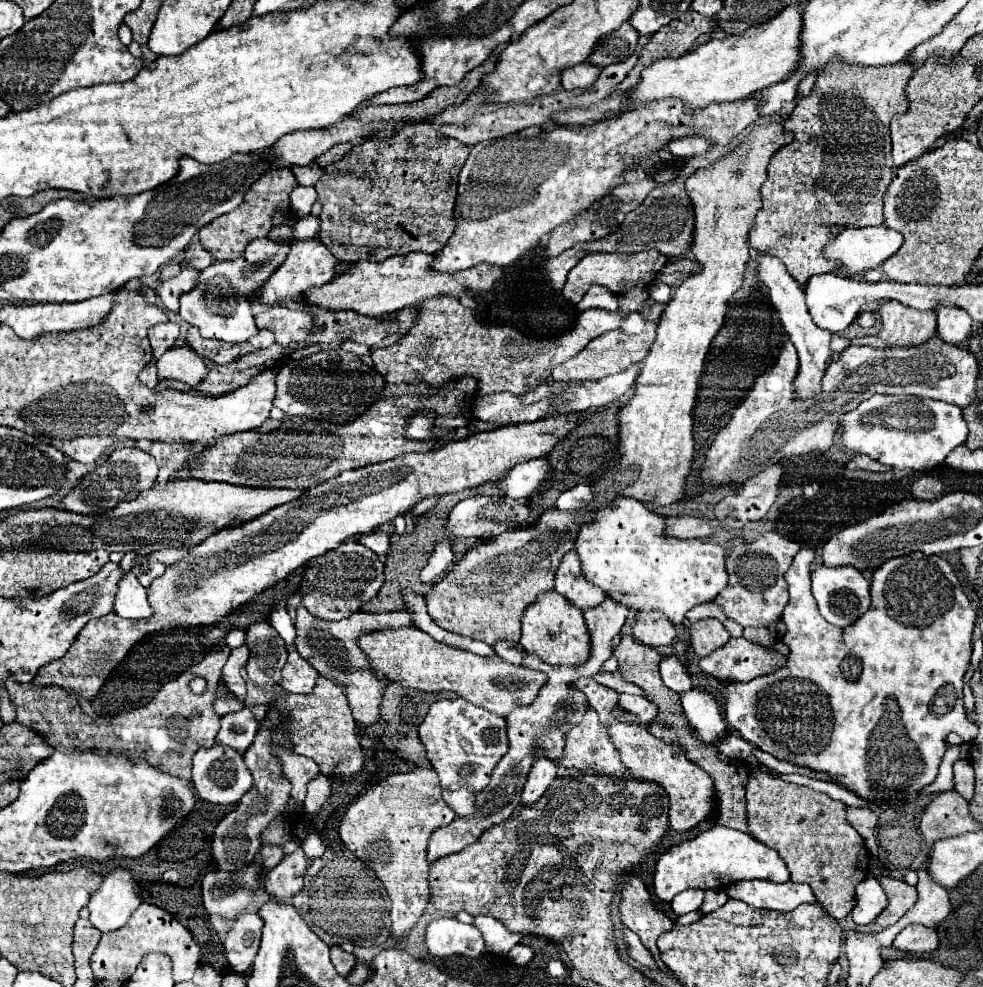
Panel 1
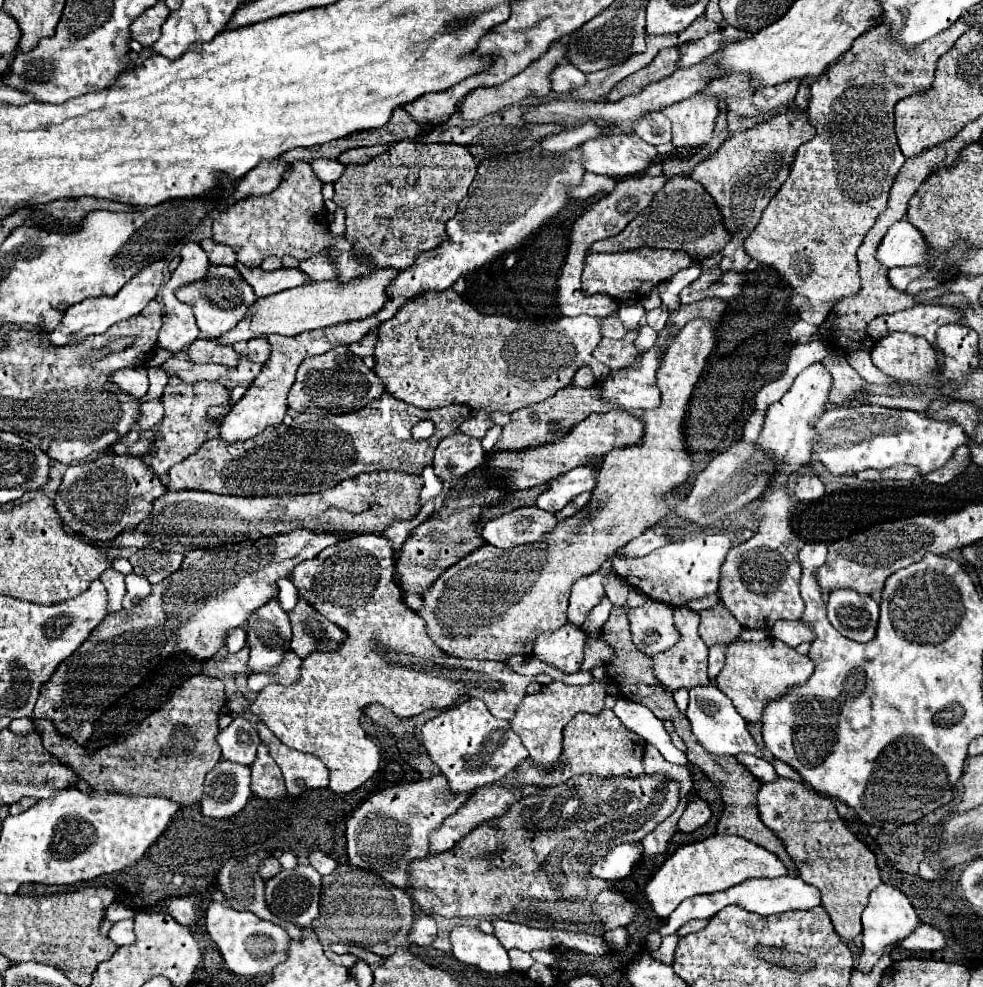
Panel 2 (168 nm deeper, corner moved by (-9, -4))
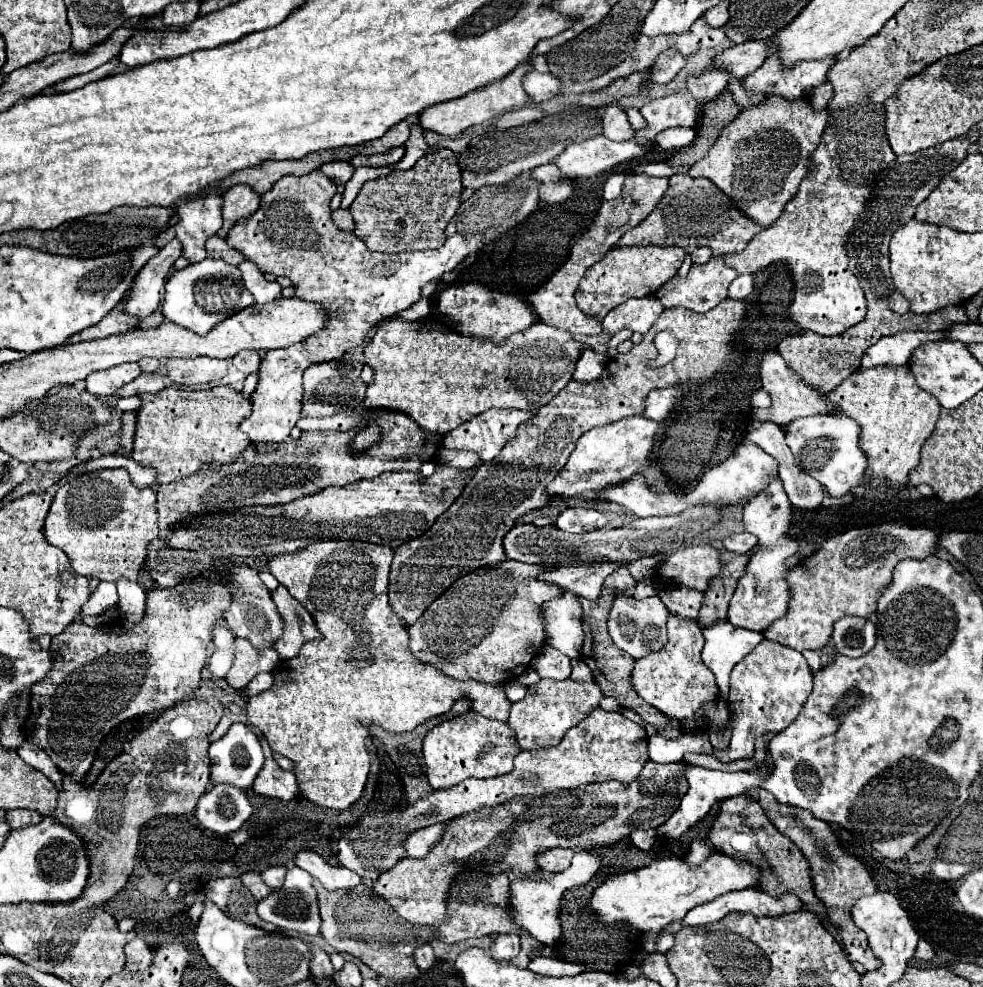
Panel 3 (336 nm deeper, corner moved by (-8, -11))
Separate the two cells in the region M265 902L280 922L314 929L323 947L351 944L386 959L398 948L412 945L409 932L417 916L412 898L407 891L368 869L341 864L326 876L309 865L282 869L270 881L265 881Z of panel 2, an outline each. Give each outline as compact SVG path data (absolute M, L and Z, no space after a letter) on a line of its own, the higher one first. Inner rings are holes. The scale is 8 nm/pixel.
M341 864L334 872L323 876L319 918L313 929L323 947L347 944L366 948L386 959L398 948L409 948L409 932L417 910L407 891L357 866Z
M309 865L282 869L276 876L270 878L270 881L265 881L265 902L268 909L282 923L313 929L313 922L319 918L322 878L323 875Z

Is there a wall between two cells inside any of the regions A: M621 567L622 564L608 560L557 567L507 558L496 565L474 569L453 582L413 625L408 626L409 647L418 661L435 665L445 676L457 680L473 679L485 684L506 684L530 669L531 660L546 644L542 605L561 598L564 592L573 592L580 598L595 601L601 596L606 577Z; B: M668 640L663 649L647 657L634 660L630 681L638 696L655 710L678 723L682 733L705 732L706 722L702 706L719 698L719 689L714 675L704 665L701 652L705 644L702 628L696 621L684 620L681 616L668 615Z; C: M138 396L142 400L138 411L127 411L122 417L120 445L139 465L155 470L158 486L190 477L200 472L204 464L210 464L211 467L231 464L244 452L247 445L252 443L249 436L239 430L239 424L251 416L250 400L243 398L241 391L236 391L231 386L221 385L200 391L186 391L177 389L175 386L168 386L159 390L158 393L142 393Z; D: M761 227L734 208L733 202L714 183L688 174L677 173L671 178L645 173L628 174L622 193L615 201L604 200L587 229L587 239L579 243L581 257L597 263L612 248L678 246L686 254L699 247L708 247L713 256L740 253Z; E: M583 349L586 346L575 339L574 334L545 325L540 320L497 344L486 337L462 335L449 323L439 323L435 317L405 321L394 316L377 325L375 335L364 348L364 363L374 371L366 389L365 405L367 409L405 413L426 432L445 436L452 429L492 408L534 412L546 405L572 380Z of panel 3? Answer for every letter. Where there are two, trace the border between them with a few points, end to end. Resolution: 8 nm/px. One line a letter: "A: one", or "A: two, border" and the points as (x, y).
A: two, border (556, 567), (544, 570), (539, 576), (550, 583), (559, 585), (564, 591)
B: one
C: two, border (138, 411), (133, 434), (132, 451), (129, 455)
D: two, border (668, 178), (667, 188), (661, 200), (642, 220), (629, 228), (616, 241), (614, 247)
E: one

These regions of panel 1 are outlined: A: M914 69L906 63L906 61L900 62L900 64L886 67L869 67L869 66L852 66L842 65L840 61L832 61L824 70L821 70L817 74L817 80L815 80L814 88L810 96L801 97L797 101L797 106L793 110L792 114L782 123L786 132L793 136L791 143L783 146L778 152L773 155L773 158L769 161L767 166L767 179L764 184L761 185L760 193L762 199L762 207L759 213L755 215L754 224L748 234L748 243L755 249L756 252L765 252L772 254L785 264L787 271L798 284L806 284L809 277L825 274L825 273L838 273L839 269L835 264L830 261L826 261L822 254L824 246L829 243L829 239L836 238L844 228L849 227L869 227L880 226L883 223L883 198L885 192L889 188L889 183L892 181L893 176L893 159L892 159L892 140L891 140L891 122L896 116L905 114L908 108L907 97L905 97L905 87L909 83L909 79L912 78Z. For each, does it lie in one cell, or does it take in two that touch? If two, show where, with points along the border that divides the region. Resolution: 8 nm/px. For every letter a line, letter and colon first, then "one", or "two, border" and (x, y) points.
A: one

